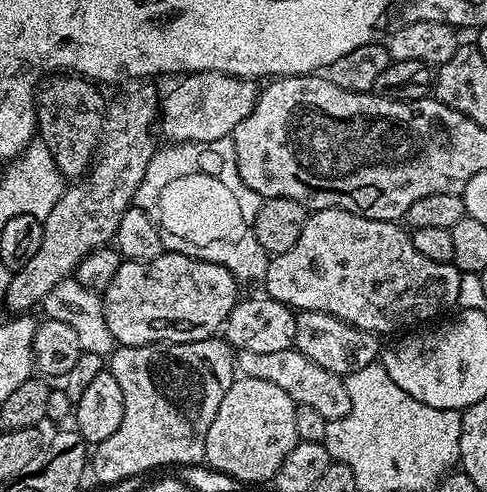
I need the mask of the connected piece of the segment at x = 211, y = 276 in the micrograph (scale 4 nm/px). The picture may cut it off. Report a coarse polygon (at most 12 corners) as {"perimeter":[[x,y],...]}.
{"perimeter":[[164,251],[101,290],[118,345],[215,336],[240,300],[222,265]]}

